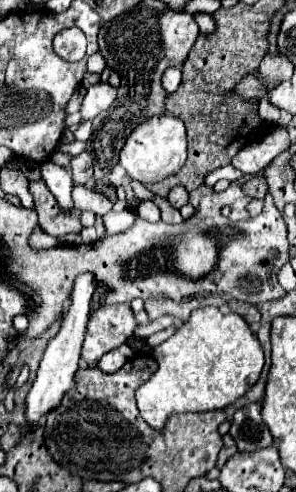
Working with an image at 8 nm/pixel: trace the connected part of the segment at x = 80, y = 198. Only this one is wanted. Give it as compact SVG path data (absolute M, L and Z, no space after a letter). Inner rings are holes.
M80 185L74 187L72 199L74 199L74 207L78 211L92 211L96 215L106 215L114 207L114 203L108 197L104 197L102 193L86 189L86 187L80 187Z

